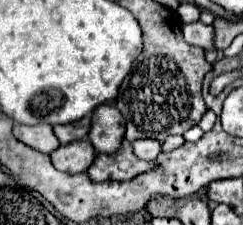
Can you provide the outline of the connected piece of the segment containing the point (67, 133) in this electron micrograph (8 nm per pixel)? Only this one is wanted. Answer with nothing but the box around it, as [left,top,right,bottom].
[54,115,90,145]

